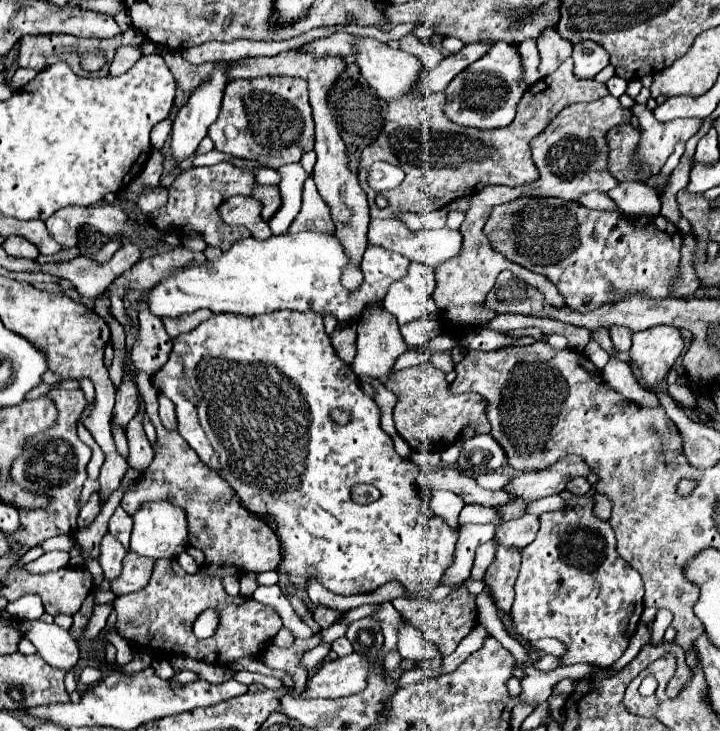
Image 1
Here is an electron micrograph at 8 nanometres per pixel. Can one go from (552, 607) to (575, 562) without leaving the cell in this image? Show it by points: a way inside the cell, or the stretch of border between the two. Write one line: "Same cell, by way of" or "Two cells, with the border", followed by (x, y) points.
Same cell, by way of (578, 577)

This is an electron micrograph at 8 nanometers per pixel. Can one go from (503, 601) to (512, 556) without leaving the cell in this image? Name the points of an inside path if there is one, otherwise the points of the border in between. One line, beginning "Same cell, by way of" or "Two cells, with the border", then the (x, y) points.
Same cell, by way of (508, 599), (500, 588)

